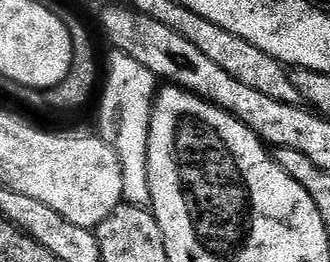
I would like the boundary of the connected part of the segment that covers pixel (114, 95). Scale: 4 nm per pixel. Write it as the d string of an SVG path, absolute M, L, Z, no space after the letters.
M112 52L109 55L108 83L105 84L104 91L102 91L102 86L98 94L98 102L100 98L100 122L108 130L114 129L115 126L125 126L128 129L122 131L116 139L111 139L111 148L115 152L120 166L125 168L140 166L142 168L147 165L146 138L143 133L135 134L132 130L143 131L145 129L145 118L151 109L156 78L146 67L138 64L138 60L134 60L130 56L119 52Z

